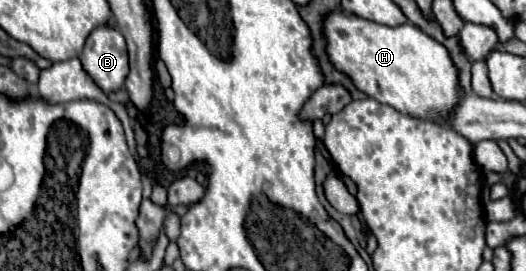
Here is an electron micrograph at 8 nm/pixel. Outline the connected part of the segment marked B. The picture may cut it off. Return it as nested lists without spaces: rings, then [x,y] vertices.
[[[104,25],[94,29],[84,45],[80,63],[106,95],[118,91],[128,75],[128,51],[122,33]]]

